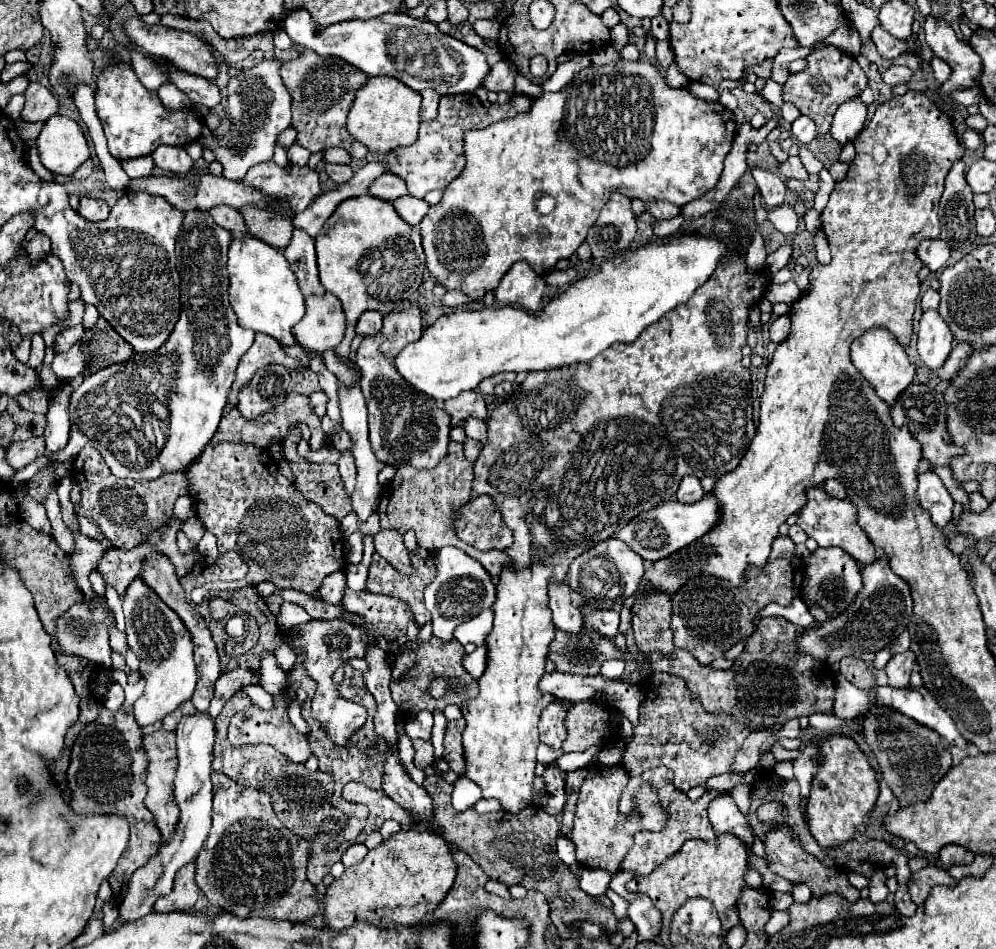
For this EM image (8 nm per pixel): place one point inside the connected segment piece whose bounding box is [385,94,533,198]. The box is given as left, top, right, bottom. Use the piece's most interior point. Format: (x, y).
(436, 159)

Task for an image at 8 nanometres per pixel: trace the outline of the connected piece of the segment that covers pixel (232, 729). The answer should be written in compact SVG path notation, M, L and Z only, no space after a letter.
M283 694L275 696L273 712L265 712L265 710L259 710L257 706L251 706L251 708L235 714L229 724L229 742L235 746L239 746L239 744L271 744L277 752L281 752L283 756L287 756L291 762L297 762L297 764L305 764L307 758L311 756L305 734L297 732L295 726L289 722L289 716L285 712Z

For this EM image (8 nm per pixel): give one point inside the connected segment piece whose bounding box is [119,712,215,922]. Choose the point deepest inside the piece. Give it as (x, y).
(195, 734)

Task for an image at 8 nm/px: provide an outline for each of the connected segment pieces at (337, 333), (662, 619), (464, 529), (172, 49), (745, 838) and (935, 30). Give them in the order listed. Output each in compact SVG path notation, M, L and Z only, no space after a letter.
M327 292L325 296L307 296L305 306L307 312L303 320L293 328L297 342L307 350L317 352L339 346L347 330L343 304Z
M643 592L643 596L639 596L639 600L635 602L635 610L633 610L633 636L635 636L635 644L639 650L643 652L651 652L651 650L661 650L665 654L673 652L673 632L669 628L671 624L671 600L663 594L655 594L655 592Z
M475 496L455 510L453 528L457 536L477 550L505 550L513 544L513 532L505 526L491 496Z
M129 16L129 18L125 18L123 30L125 30L127 38L129 38L133 44L145 48L149 56L169 58L169 62L173 62L173 64L179 66L181 70L191 72L191 74L201 76L201 78L207 78L207 80L213 80L215 74L217 74L217 64L215 64L215 58L213 58L213 50L211 50L205 42L201 42L195 34L191 34L191 32L165 28L165 26L161 26L161 24L149 26L149 24L145 24L139 16Z
M729 794L719 796L719 800L713 800L709 806L709 820L717 834L733 834L737 836L751 852L753 846L753 834L751 828L743 816L743 812L737 808L733 798Z
M927 16L925 24L925 40L935 56L943 58L951 68L951 78L939 88L939 98L947 98L957 88L971 88L979 84L979 56L971 50L969 44L959 40L949 24L945 24L941 18Z

